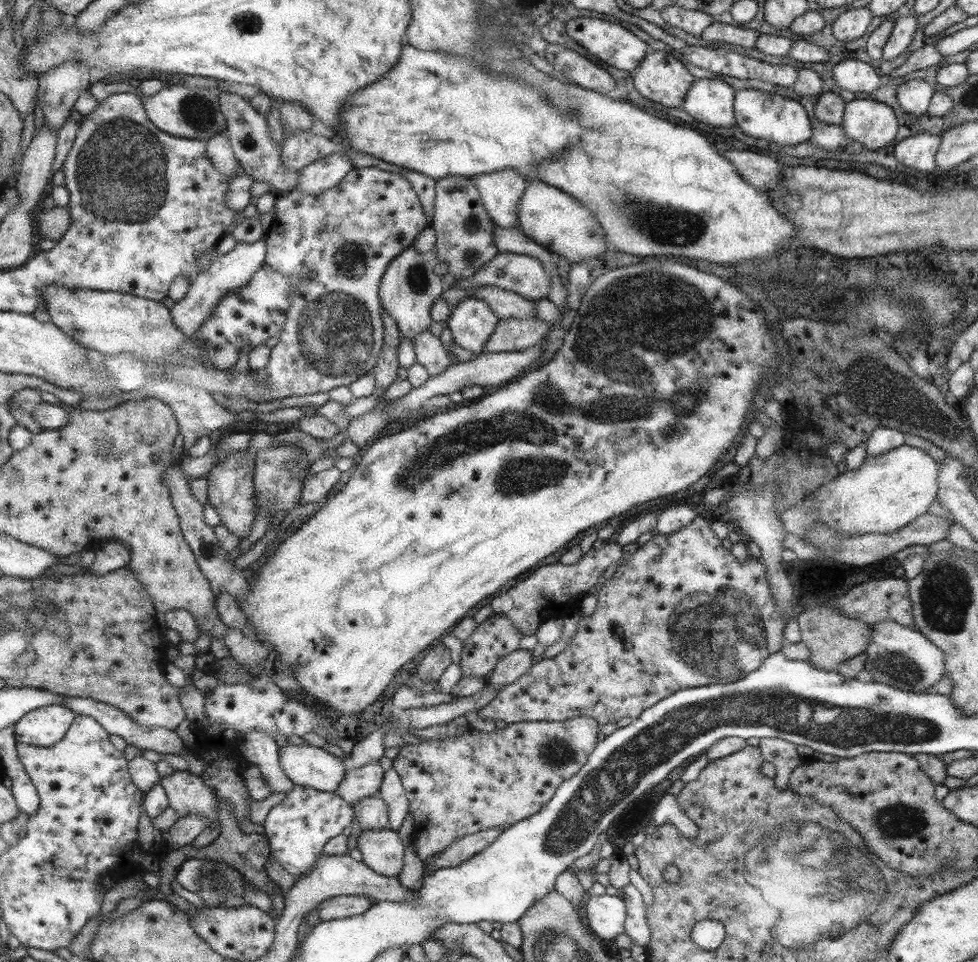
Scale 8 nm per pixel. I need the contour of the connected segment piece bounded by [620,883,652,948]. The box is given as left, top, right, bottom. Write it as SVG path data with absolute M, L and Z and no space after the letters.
M632 883L622 888L620 896L627 901L628 918L626 924L626 934L631 938L636 946L649 946L652 931L648 926L646 918L647 906L642 901L642 895Z

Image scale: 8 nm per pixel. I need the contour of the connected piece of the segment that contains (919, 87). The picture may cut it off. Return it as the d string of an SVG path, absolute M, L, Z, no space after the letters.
M924 80L906 81L897 89L897 104L908 114L922 116L931 106L935 90Z

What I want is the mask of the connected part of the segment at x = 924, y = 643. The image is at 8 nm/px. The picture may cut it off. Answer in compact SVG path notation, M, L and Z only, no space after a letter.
M893 620L875 622L873 638L865 654L864 671L874 678L874 682L892 685L906 692L931 692L931 687L947 676L942 649L917 629L896 624Z

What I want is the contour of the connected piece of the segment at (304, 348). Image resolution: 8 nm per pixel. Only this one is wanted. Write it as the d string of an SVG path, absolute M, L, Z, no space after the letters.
M354 166L339 184L326 192L315 195L300 190L277 193L273 208L273 223L265 234L265 263L285 275L298 275L301 279L291 294L287 323L278 334L280 342L271 348L269 363L259 371L248 370L265 388L263 394L248 398L257 403L328 392L337 386L350 386L360 376L372 373L386 331L379 296L384 271L430 226L422 201L408 180L375 166Z

